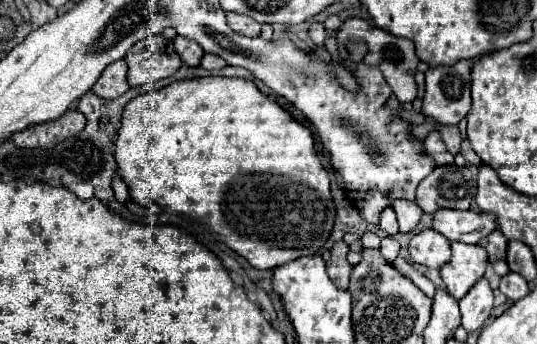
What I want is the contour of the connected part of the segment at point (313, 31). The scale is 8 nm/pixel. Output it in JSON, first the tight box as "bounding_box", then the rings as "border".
{"bounding_box":[308,23,328,47],"border":[[[312,23],[308,35],[310,35],[310,39],[312,39],[318,47],[324,47],[324,43],[326,43],[326,39],[328,39],[328,31],[326,31],[326,27],[324,27],[322,23]]]}

